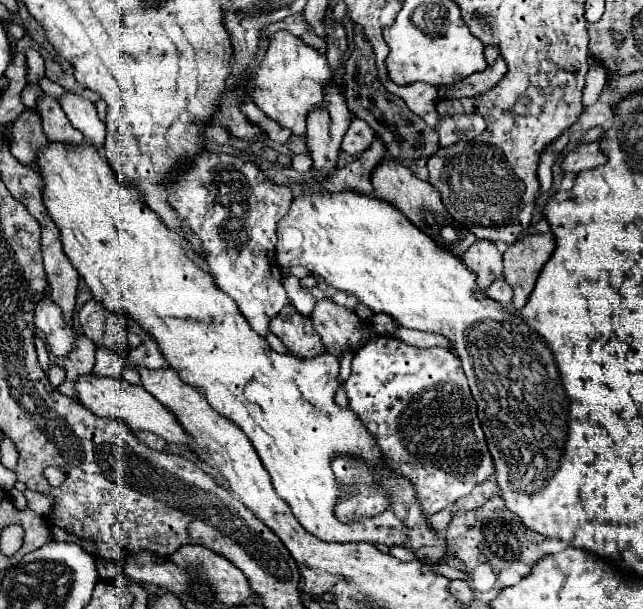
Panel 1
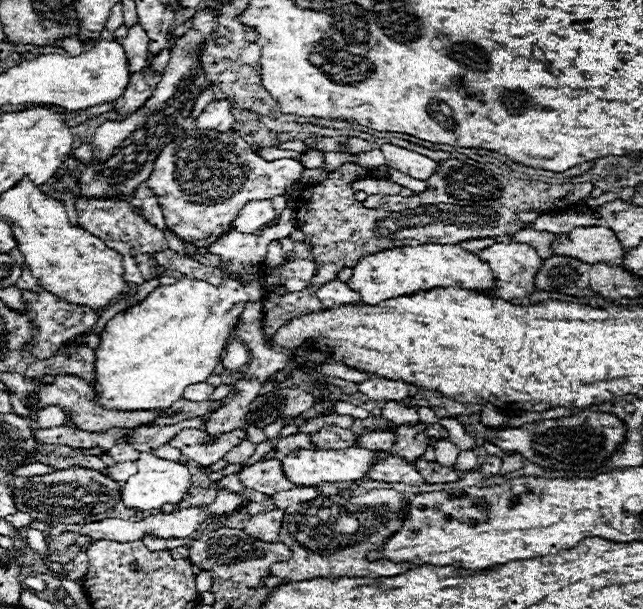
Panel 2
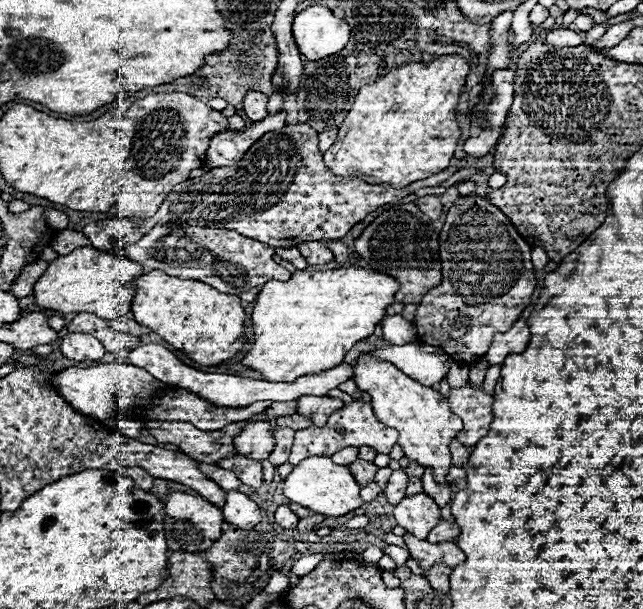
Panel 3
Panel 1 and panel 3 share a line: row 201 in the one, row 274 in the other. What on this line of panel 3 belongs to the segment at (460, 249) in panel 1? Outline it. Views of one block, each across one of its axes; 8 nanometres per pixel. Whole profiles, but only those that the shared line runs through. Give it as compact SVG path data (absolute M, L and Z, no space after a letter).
M400 204L382 212L354 242L356 252L362 260L366 260L370 268L392 276L400 284L400 290L394 294L394 298L402 304L418 304L420 296L440 284L442 274L438 246L438 230L432 226L430 218L422 214L414 204Z

